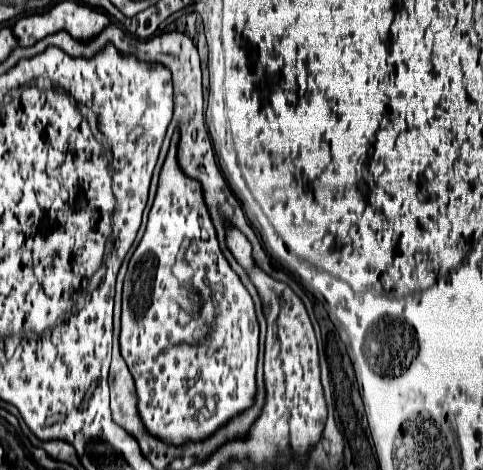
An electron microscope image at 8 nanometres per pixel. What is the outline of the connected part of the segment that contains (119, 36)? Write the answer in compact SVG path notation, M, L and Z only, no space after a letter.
M110 25L110 27L106 27L106 29L104 29L104 31L98 35L98 37L94 37L92 41L88 41L88 43L78 43L78 41L76 41L76 39L72 39L72 37L66 33L66 31L58 31L58 33L54 33L54 35L48 35L48 37L44 37L40 43L32 45L32 47L18 47L18 49L14 49L14 51L10 53L10 57L8 57L8 59L16 59L16 61L18 61L18 59L28 59L28 57L34 57L34 55L42 53L42 51L44 51L46 47L50 47L50 45L54 45L54 47L60 47L60 49L62 49L64 53L68 53L70 57L86 57L86 59L90 59L90 57L94 57L98 51L102 51L102 49L104 49L108 43L114 43L114 47L116 47L116 49L118 49L122 55L134 55L134 57L136 57L136 59L140 59L140 61L146 61L146 63L160 63L160 65L168 67L168 69L170 69L170 73L172 73L172 85L174 85L174 115L172 115L172 121L170 121L170 125L168 125L164 143L162 143L159 157L152 175L148 201L142 216L142 223L137 233L136 239L119 269L116 279L112 353L114 353L114 351L120 351L119 334L122 289L124 277L128 269L128 263L146 229L148 221L147 217L152 207L153 199L156 195L156 187L158 187L160 170L168 152L170 137L172 137L172 131L174 131L174 129L176 129L176 125L178 125L178 127L180 127L180 133L182 133L180 147L178 147L178 163L180 163L180 167L184 169L184 173L186 173L186 175L190 175L192 179L196 179L196 181L200 181L200 183L202 183L204 197L206 197L206 201L208 201L208 209L210 209L210 215L212 215L212 219L214 219L216 231L220 233L220 235L218 235L218 239L220 239L222 247L224 247L224 237L226 237L226 219L228 219L228 221L230 221L230 225L232 225L232 227L236 227L236 229L240 229L240 231L246 235L246 239L252 243L252 259L254 259L254 263L256 263L256 265L258 265L262 271L266 271L270 277L274 277L274 279L278 279L278 281L284 281L284 283L288 283L294 292L301 298L307 309L316 334L316 338L318 340L318 350L320 357L320 351L322 351L322 349L320 349L322 335L320 326L317 322L314 311L312 310L314 309L313 303L308 298L303 288L297 282L295 282L294 279L288 275L288 273L280 271L280 269L278 269L278 267L276 267L276 265L270 261L270 257L266 255L266 251L262 249L262 245L260 245L260 241L258 241L258 235L256 235L256 233L254 233L254 229L248 225L248 221L246 221L246 215L244 215L244 211L242 211L242 207L240 207L238 199L236 199L236 197L234 197L234 193L228 189L228 183L226 183L226 179L222 177L222 173L220 173L220 169L218 169L218 165L216 165L216 157L214 157L212 141L210 141L210 135L208 135L208 129L206 129L206 123L204 123L204 101L202 101L202 73L200 73L200 59L198 59L196 45L192 43L192 39L190 39L188 35L174 31L174 33L154 35L152 39L142 39L142 41L140 41L138 37L126 35L126 33L124 33L120 27L116 27L116 25Z

